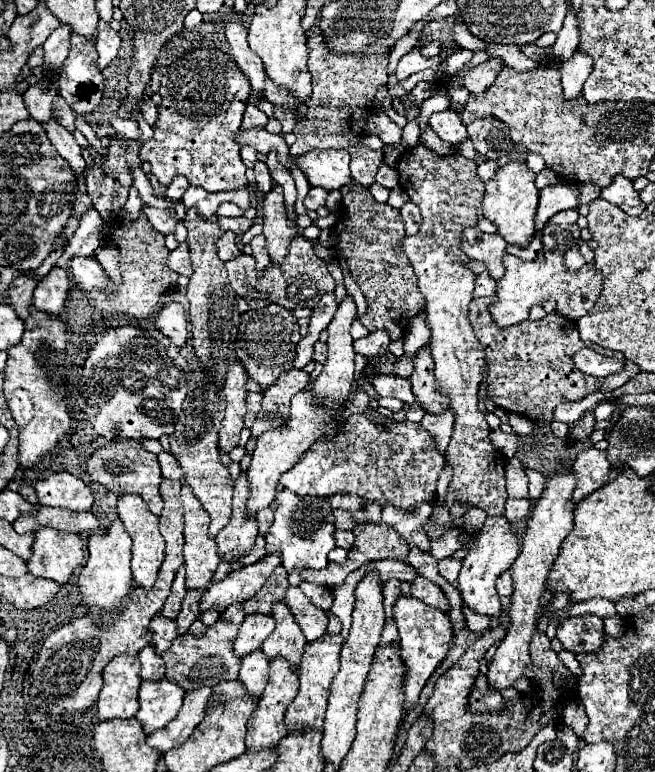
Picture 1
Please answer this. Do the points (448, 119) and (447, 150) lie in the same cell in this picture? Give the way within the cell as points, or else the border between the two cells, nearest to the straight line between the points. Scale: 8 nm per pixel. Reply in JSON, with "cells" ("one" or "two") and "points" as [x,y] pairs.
{"cells":"two","points":[[426,124],[431,126],[433,132],[445,144],[455,147]]}

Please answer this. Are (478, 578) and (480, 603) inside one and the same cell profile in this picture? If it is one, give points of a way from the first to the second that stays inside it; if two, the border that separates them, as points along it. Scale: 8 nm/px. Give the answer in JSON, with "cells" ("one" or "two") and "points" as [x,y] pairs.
{"cells":"one","points":[[480,591]]}

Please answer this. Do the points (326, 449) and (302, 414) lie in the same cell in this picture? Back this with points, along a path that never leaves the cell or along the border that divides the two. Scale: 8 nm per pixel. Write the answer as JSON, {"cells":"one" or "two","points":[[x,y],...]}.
{"cells":"two","points":[[279,483],[281,476],[287,470],[290,470],[316,441],[336,434],[340,430],[341,422]]}

